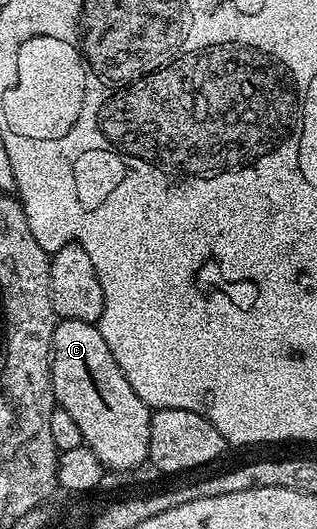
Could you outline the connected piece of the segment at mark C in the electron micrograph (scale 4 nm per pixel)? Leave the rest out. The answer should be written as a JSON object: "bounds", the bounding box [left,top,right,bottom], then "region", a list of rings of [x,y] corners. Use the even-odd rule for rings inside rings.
{"bounds":[50,319,150,470],"region":[[[61,319],[50,341],[50,375],[55,403],[78,425],[82,440],[110,470],[134,470],[150,456],[150,407],[132,392],[97,325]]]}

